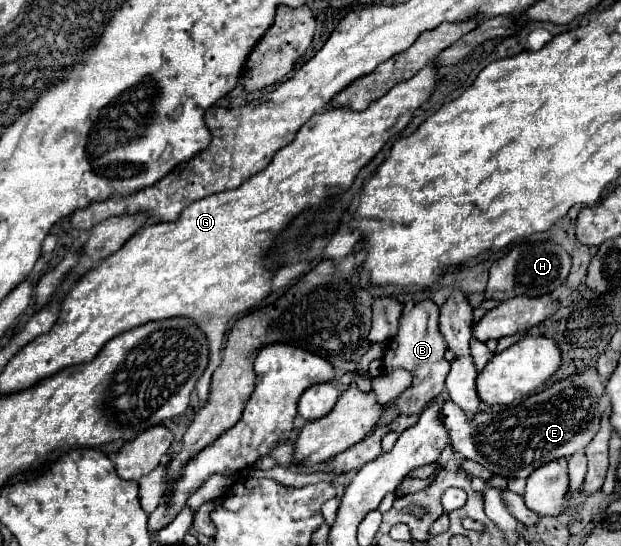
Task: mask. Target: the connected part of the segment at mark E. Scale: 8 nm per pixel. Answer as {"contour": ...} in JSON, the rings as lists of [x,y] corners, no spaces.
{"contour":[[[587,368],[565,380],[553,382],[549,388],[529,396],[517,406],[499,412],[479,412],[471,420],[467,420],[457,404],[447,400],[441,408],[441,422],[445,422],[445,428],[449,430],[453,450],[463,458],[475,460],[491,474],[503,478],[527,478],[539,466],[587,448],[591,436],[599,430],[601,414],[595,404],[597,392],[603,390],[605,386],[601,384],[597,370]]]}

